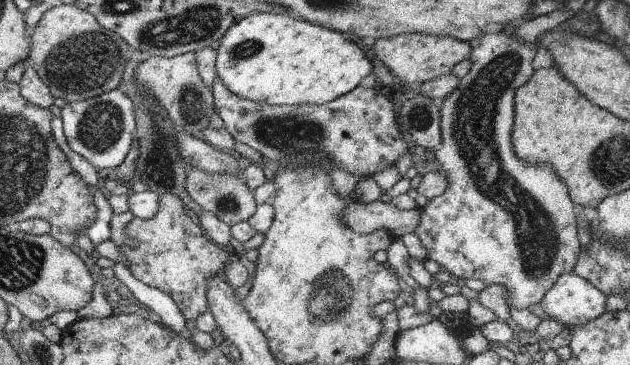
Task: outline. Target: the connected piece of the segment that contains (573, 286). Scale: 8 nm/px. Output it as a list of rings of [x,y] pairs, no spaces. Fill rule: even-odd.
[[[562,274],[546,290],[540,306],[558,324],[560,322],[586,322],[604,314],[606,298],[594,290],[586,280],[574,274]]]

